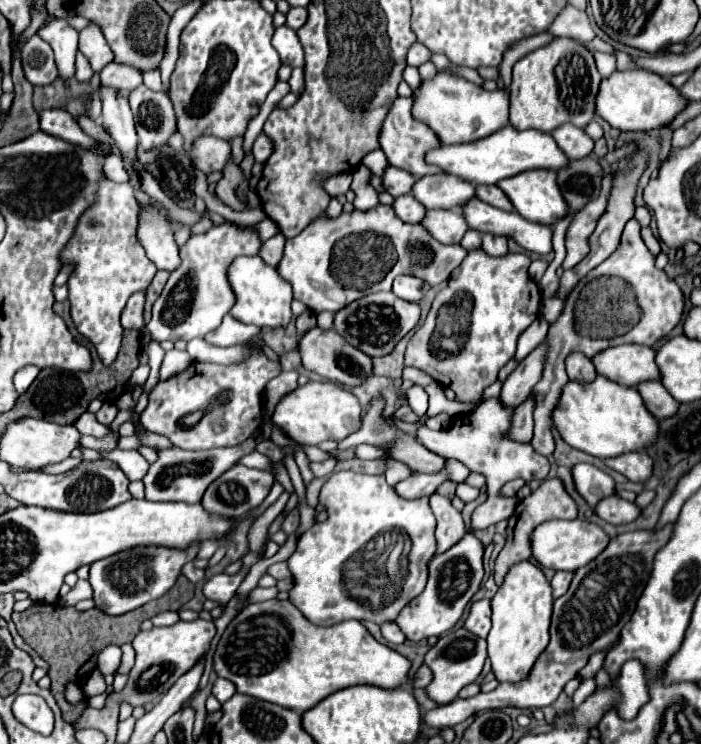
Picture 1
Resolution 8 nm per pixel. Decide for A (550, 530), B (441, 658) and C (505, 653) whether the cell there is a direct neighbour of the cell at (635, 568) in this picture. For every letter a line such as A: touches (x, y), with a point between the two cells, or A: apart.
A: touches (595, 557)
B: touches (447, 703)
C: touches (543, 650)

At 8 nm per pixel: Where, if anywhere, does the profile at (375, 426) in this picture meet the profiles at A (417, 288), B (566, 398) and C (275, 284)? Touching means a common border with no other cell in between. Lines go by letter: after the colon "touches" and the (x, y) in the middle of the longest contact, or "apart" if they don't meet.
A: apart
B: apart
C: apart

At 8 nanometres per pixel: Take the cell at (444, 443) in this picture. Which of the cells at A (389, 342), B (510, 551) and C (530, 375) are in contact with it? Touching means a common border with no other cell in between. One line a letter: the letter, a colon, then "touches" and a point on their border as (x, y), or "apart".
A: apart
B: touches (513, 510)
C: touches (503, 404)

